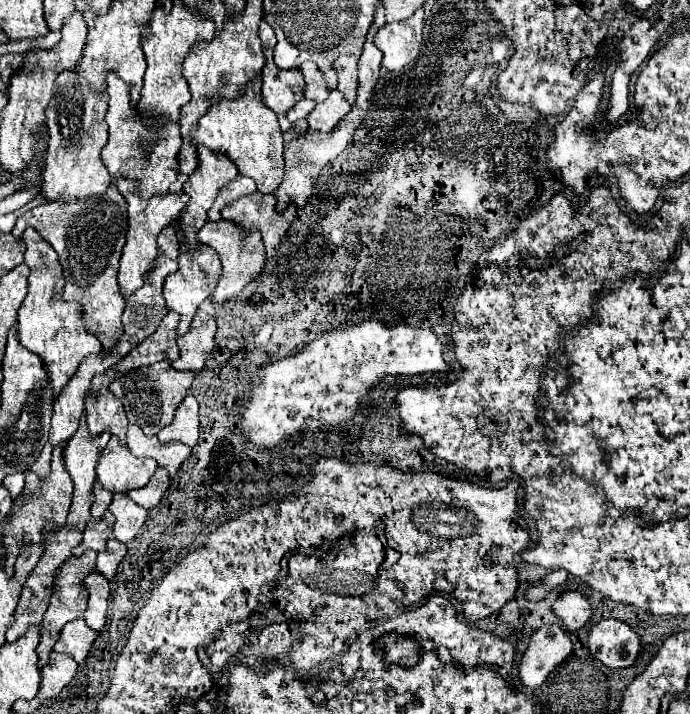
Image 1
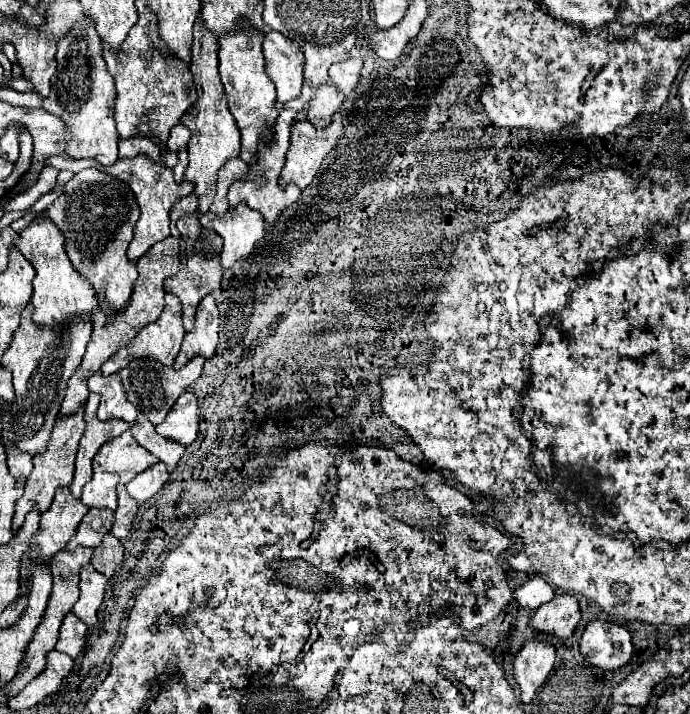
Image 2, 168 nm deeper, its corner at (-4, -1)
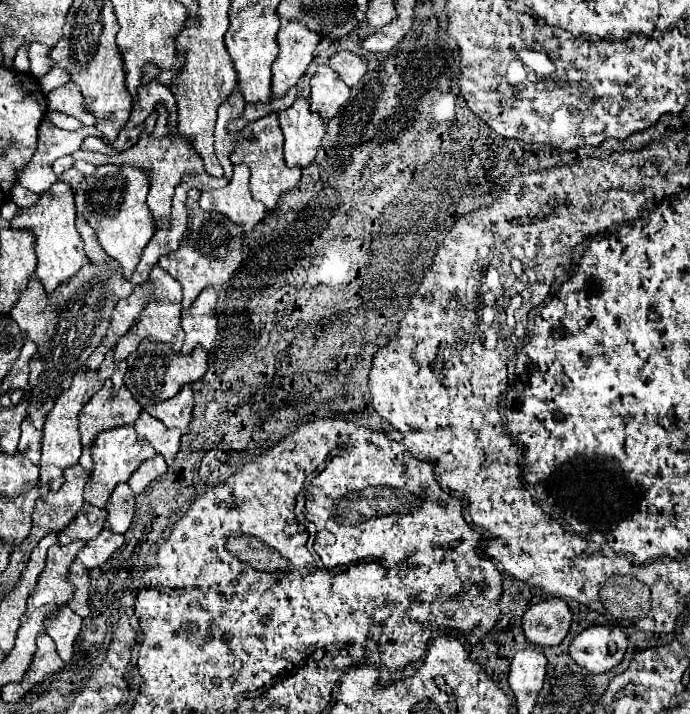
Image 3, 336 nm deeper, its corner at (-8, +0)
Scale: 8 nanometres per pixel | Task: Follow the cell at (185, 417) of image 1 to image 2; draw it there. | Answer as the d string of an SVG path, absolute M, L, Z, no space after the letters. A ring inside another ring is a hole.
M186 391L184 395L180 395L180 399L170 409L168 419L164 423L156 425L156 431L162 437L188 447L198 437L198 423L200 423L200 419L198 419L196 395L192 391Z

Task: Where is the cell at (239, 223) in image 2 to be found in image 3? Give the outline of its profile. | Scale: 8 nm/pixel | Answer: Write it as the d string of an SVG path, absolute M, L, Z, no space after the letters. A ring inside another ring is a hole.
M234 164L234 176L226 188L206 190L200 196L200 206L204 210L218 210L226 214L232 222L242 224L248 234L266 216L266 206L252 198L248 190L250 170L246 164Z

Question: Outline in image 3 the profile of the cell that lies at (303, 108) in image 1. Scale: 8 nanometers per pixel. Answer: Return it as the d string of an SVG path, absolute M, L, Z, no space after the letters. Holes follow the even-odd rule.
M266 114L264 118L260 120L254 120L250 122L248 126L242 128L240 136L238 136L238 142L230 154L230 160L236 164L236 162L244 162L248 164L250 168L250 192L256 200L260 200L266 208L274 208L278 198L294 188L300 180L300 166L294 166L294 168L288 168L286 162L284 162L284 150L282 150L282 144L284 144L284 136L282 136L282 130L280 130L280 124L278 124L278 118L276 114Z

